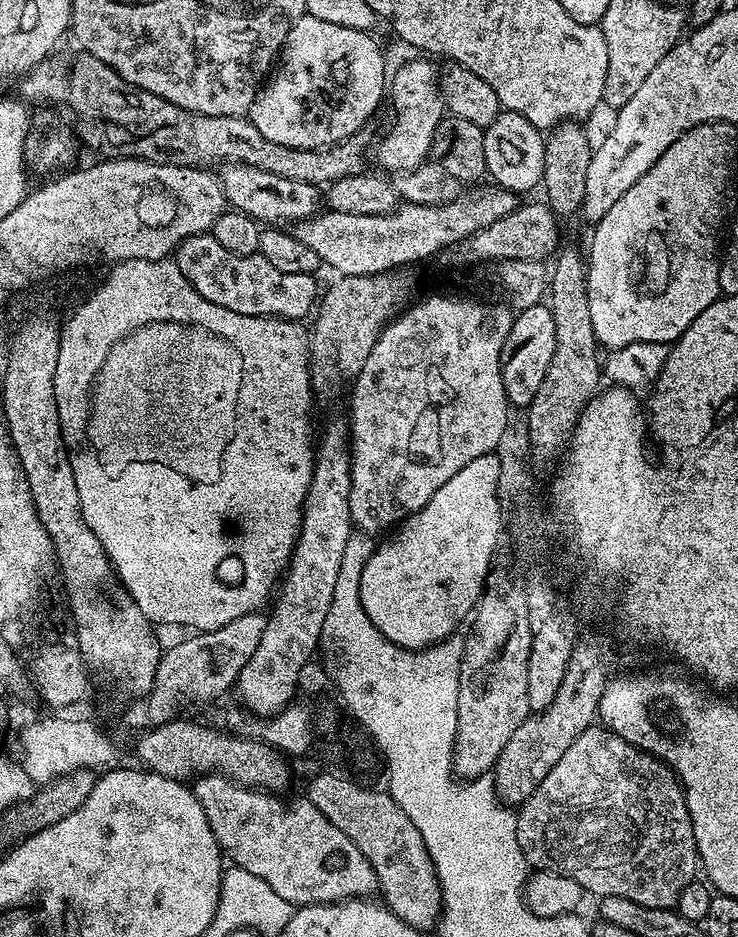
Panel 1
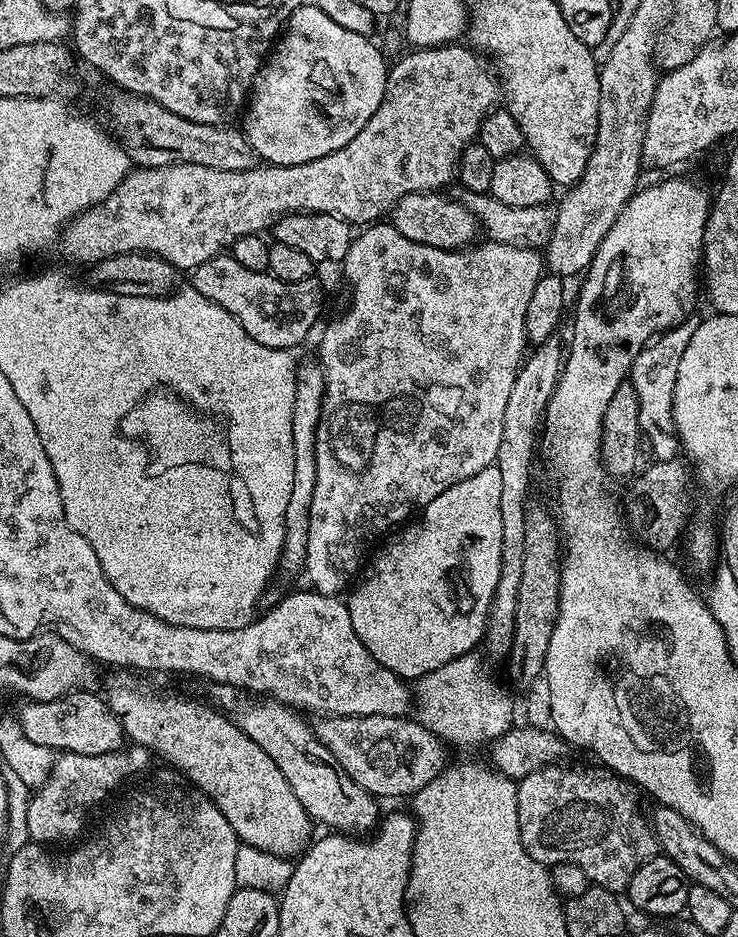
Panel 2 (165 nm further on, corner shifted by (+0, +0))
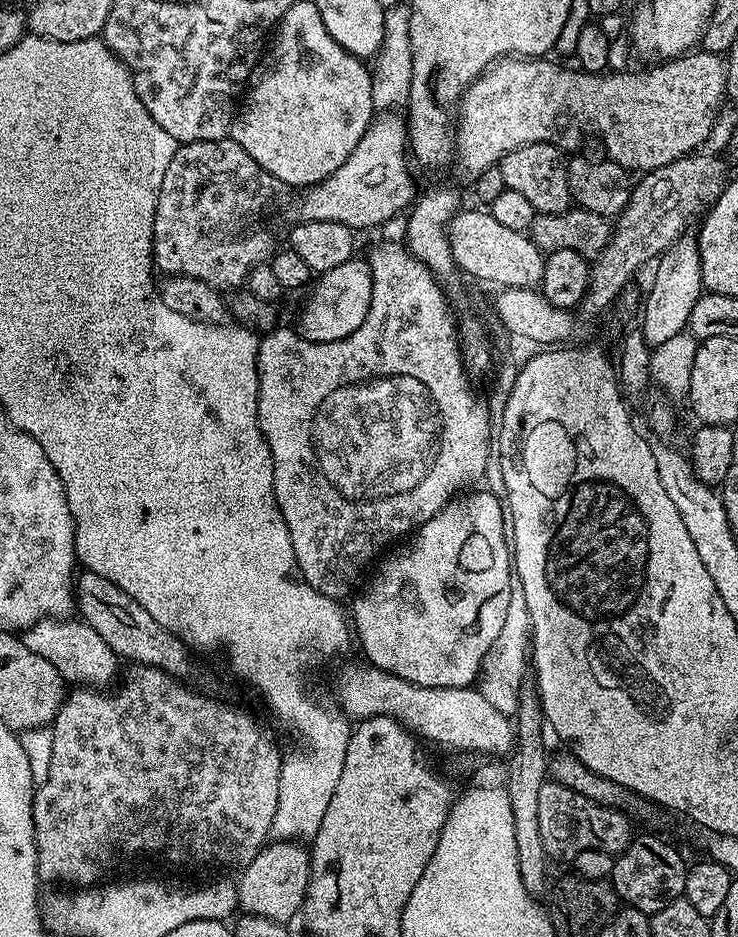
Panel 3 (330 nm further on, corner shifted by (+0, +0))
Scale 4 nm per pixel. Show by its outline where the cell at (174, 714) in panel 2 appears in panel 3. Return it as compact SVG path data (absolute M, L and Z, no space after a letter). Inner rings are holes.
M79 618L39 620L34 626L23 629L22 639L26 650L34 650L34 654L46 658L46 662L50 662L50 666L58 670L60 677L72 686L104 690L117 679L121 671L121 657L114 650L110 650L110 646L106 646L103 638L89 624ZM112 679L114 680L111 682Z

